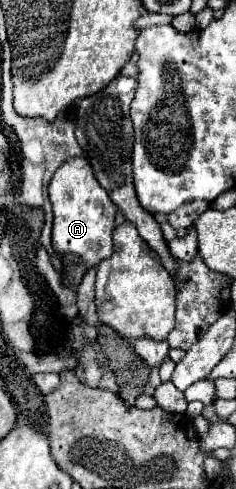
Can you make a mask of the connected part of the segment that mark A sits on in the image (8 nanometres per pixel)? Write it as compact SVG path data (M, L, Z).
M81 157L67 159L53 175L49 183L49 199L53 203L53 231L51 243L59 257L77 255L77 261L91 269L103 259L111 257L113 227L115 227L115 203L111 203L107 191L97 183L91 165Z

